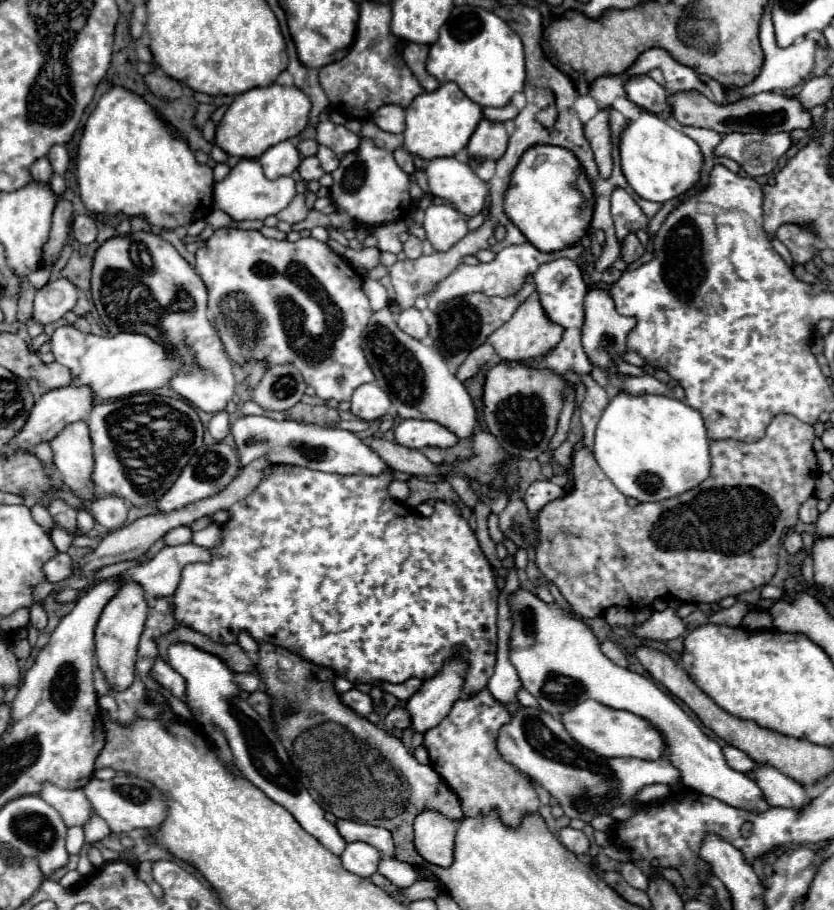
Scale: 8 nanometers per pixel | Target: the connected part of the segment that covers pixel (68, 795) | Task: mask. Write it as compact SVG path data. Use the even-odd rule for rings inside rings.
M43 782L39 796L63 816L67 826L85 824L89 820L91 804L87 796L83 796L81 788L71 790L71 788L59 788L51 782Z

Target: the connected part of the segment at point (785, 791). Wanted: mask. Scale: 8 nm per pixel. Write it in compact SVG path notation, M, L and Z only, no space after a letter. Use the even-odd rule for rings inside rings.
M759 766L755 774L757 774L757 784L761 786L765 800L769 800L771 806L801 810L811 802L811 796L807 794L807 790L795 780L781 774L779 770L769 766Z

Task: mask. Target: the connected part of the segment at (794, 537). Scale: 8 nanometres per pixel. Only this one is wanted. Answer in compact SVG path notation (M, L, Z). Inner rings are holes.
M789 530L789 532L785 534L783 546L785 546L785 550L787 550L791 556L797 554L797 552L801 550L801 546L803 546L803 542L801 542L801 534L795 532L795 530Z

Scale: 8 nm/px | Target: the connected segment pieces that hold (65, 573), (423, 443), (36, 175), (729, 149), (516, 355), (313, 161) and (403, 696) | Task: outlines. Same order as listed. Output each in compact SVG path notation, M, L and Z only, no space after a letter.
M61 552L61 554L57 554L55 558L51 558L43 566L43 572L45 572L47 580L51 580L51 582L63 582L63 580L67 580L69 576L75 574L75 562L73 562L73 558L67 552Z
M401 420L395 428L395 442L405 448L421 450L427 446L449 448L457 444L457 438L447 428L431 420Z
M47 158L37 160L37 162L31 166L31 174L33 174L33 180L35 180L35 182L39 182L39 184L47 184L49 178L51 178L51 174L53 174L49 160L47 160Z
M791 132L779 134L727 134L715 154L735 160L749 176L765 176L773 172L781 154L791 146Z
M529 298L525 300L517 310L515 314L511 316L509 322L505 322L501 328L497 328L489 338L487 338L487 344L491 344L495 348L495 354L499 356L499 360L507 360L507 362L527 362L527 360L533 360L533 358L541 358L543 354L547 354L549 350L553 350L559 340L561 340L561 334L563 334L563 328L553 324L537 298Z
M309 156L309 158L303 158L303 160L301 160L301 164L299 164L299 174L301 174L301 178L303 178L305 182L309 182L309 180L319 180L325 172L323 172L323 168L319 166L319 160L317 160L315 156Z
M409 678L407 682L401 682L401 684L387 684L387 682L381 682L379 686L381 686L381 690L383 692L389 692L389 694L393 694L395 698L399 698L399 700L409 700L419 688L421 688L421 680L419 678Z

